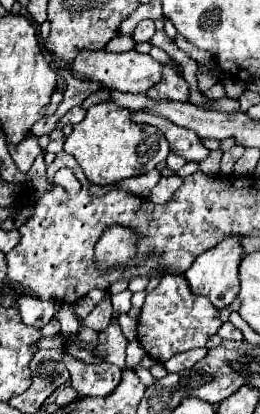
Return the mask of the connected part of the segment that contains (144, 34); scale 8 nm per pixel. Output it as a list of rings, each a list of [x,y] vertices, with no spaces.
[[[146,19],[146,21],[142,21],[142,23],[136,27],[136,31],[134,31],[132,39],[134,39],[136,43],[148,43],[148,41],[152,39],[154,31],[156,31],[156,29],[154,29],[154,21]]]

